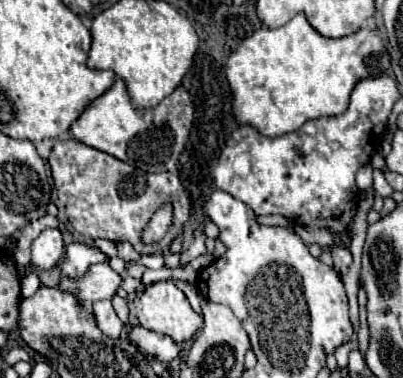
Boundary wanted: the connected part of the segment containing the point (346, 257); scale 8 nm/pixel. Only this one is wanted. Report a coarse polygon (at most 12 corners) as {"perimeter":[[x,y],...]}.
{"perimeter":[[332,248],[334,270],[342,278],[352,264],[346,248]]}

